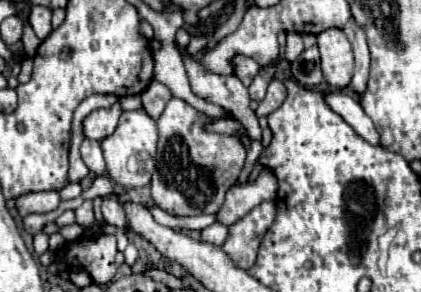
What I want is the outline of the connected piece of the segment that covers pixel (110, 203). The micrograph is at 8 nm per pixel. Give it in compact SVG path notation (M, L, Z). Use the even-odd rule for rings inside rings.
M116 195L102 199L102 215L104 215L108 225L116 225L116 227L128 225L124 207L122 207L122 203L120 203L120 199Z

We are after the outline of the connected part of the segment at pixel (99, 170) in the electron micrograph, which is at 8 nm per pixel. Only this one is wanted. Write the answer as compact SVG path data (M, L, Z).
M84 139L82 141L82 147L80 147L80 155L82 155L82 161L86 163L86 167L96 173L96 175L102 175L106 165L104 165L104 157L102 157L102 149L100 149L100 143L98 141L90 141L90 139Z

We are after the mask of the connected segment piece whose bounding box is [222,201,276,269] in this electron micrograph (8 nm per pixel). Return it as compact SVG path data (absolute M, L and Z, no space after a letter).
M264 201L252 209L246 217L228 227L228 239L222 245L222 251L238 265L240 269L250 269L256 261L256 253L264 233L276 219L276 203Z

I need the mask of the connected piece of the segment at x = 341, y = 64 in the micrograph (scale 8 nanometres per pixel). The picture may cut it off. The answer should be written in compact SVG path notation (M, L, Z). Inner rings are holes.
M326 29L316 35L322 55L324 79L332 89L344 89L354 73L354 53L342 29Z

